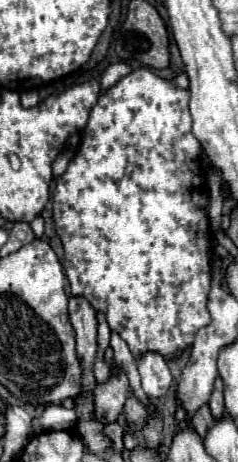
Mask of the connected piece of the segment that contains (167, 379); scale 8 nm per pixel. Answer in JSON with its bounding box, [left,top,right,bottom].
[135,351,173,399]

